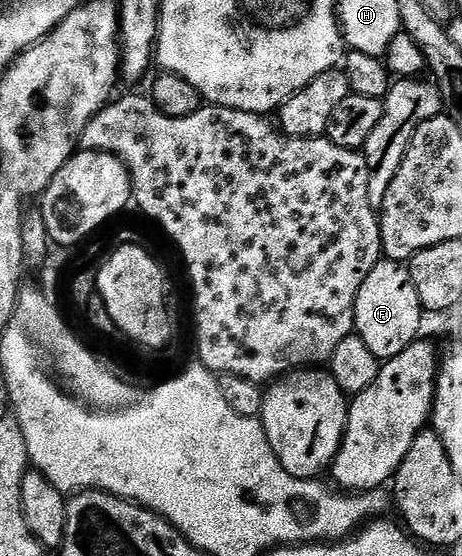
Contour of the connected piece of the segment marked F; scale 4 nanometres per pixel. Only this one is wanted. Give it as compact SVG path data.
M381 260L368 271L360 295L356 295L354 328L356 335L368 343L368 351L380 359L400 355L412 342L419 340L424 310L420 295L416 295L416 283L412 283L409 268L400 261Z

